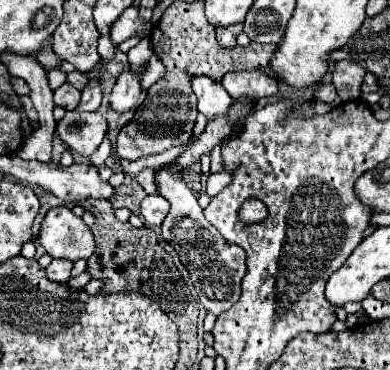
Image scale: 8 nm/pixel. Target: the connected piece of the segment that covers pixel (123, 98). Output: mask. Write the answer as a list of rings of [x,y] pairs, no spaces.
[[[148,63],[142,65],[140,71],[134,71],[132,65],[126,65],[124,71],[118,75],[116,85],[110,95],[110,107],[116,111],[128,111],[138,103],[140,97],[140,83],[144,77],[144,71],[148,69]]]

